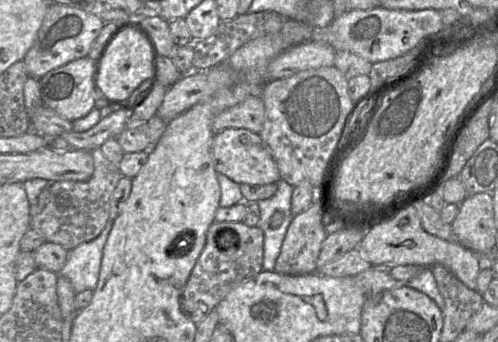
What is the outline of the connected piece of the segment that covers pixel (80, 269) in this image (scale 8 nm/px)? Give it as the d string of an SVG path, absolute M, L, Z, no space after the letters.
M109 218L95 239L68 251L66 263L57 274L66 277L76 293L95 290L99 280L103 249L113 222L114 220Z

